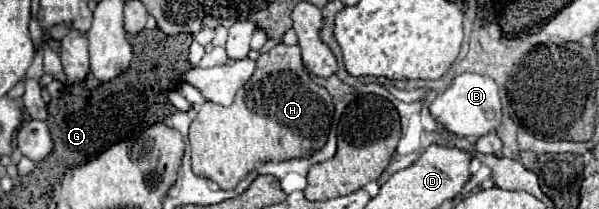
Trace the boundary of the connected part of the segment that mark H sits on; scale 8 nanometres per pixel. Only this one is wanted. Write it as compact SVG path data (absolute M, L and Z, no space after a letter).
M276 44L272 50L260 54L260 58L256 60L256 72L254 76L246 82L244 88L238 90L236 94L236 100L230 104L230 106L218 106L214 102L206 102L202 104L202 108L198 110L192 126L190 126L190 148L192 148L192 170L196 176L204 176L208 180L214 180L222 190L234 190L238 186L240 180L244 180L260 162L282 162L282 160L290 160L290 158L302 158L302 156L312 156L314 152L318 152L324 144L326 144L326 138L328 138L328 132L330 132L330 122L332 122L332 114L334 114L334 104L332 104L332 98L328 94L326 88L318 86L310 74L304 70L304 64L302 64L302 58L300 58L300 46L286 46L286 44Z

